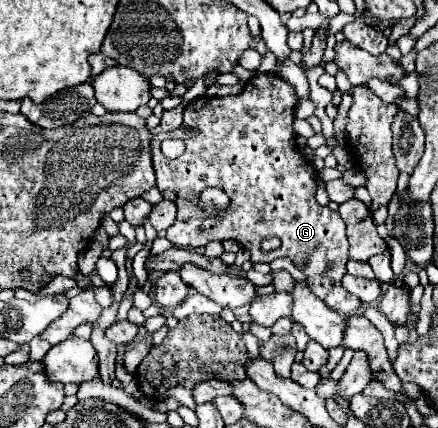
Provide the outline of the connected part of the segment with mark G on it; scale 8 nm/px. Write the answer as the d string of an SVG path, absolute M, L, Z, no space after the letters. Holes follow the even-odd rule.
M255 74L237 96L225 96L225 98L209 98L201 96L185 106L183 112L183 124L185 126L199 126L201 134L191 138L189 134L169 134L173 138L183 138L187 148L183 156L169 160L161 152L161 142L167 138L155 136L151 140L151 156L153 156L153 168L157 174L157 188L163 194L163 198L173 200L177 204L177 218L173 222L173 228L167 228L167 240L175 244L177 248L187 246L205 246L211 240L237 240L245 250L251 252L251 262L273 262L279 256L287 256L295 262L295 266L305 274L309 288L317 298L321 298L329 308L341 312L341 316L351 316L361 306L361 300L357 296L349 294L341 286L341 278L345 276L345 264L347 264L347 252L349 252L349 240L345 236L345 222L341 216L325 206L319 206L315 202L315 170L313 166L299 154L295 142L293 142L293 118L295 118L295 104L297 96L289 82L283 78L277 78L277 74ZM207 186L219 186L223 188L229 198L231 206L225 210L225 214L219 220L209 220L203 216L201 208L197 206L197 196ZM267 236L279 236L281 246L269 254L261 250L261 242Z

